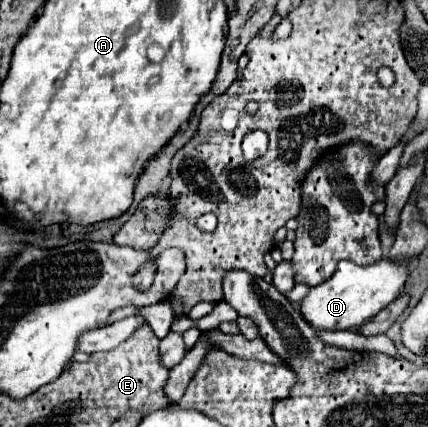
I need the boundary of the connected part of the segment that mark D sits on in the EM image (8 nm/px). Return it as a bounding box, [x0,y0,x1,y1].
[297,257,409,331]

